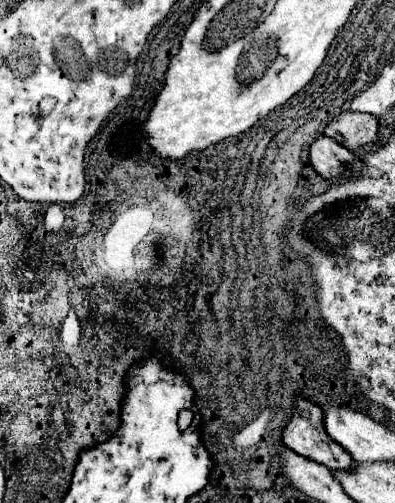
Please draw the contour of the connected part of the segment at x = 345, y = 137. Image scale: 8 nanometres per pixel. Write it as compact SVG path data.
M343 112L337 118L333 118L325 134L333 140L337 140L341 146L345 146L351 152L359 152L367 148L369 144L377 142L377 118L371 114L355 114L355 112Z

